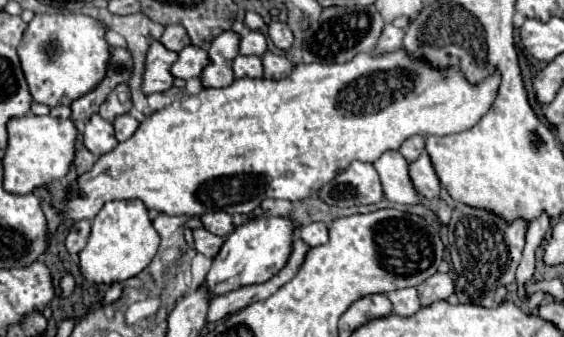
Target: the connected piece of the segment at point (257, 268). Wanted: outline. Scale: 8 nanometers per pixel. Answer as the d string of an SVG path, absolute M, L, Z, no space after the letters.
M256 217L236 227L234 233L224 241L220 253L212 259L212 269L204 285L214 293L222 295L244 285L264 283L272 279L288 261L294 245L294 221L290 217Z

